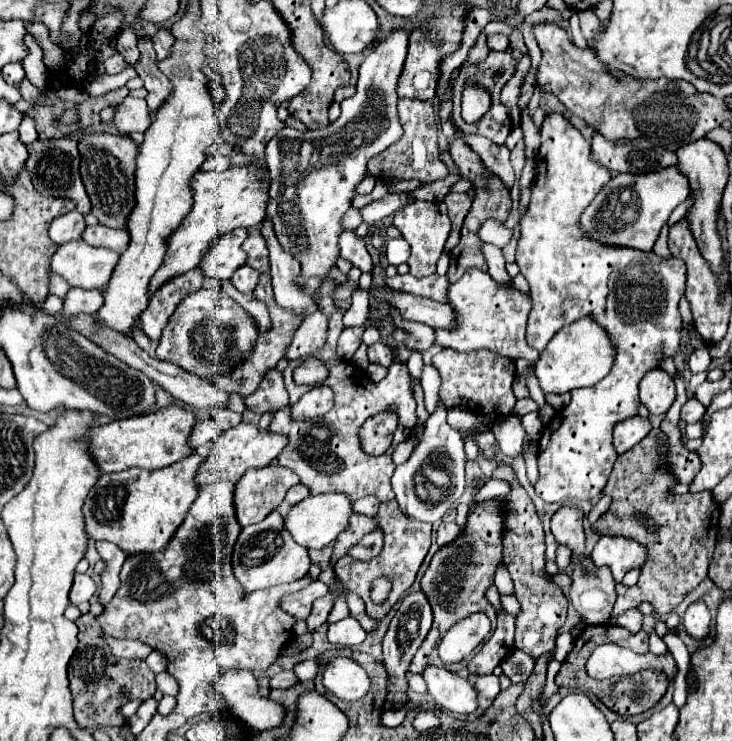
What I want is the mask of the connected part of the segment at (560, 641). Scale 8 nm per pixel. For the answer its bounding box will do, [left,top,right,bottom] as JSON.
[556,633,574,659]

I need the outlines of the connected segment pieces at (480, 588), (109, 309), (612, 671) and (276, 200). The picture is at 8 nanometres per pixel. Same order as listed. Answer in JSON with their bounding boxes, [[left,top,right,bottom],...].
[[410,501,502,673],[98,39,218,333],[586,645,676,679],[266,29,408,315]]

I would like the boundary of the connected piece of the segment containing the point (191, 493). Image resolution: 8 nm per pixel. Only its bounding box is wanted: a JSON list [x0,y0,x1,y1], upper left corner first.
[82,455,202,557]

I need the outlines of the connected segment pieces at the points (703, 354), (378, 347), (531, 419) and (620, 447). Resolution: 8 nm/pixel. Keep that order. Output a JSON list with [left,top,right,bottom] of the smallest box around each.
[[688,347,712,373],[368,341,392,367],[520,413,544,441],[614,417,650,455]]

